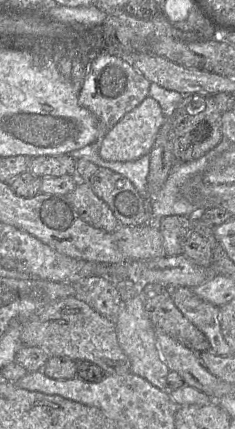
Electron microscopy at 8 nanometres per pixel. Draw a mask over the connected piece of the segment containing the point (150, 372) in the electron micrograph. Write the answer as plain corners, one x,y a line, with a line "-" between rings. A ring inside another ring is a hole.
140,293
133,299
122,303
115,325
119,345
130,361
130,372
146,379
158,389
168,392
167,376
170,370
159,352
155,327
144,309

